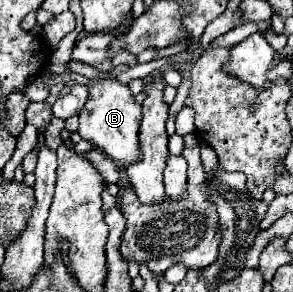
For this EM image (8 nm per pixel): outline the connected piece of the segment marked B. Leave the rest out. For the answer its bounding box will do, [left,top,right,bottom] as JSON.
[46,68,141,170]

